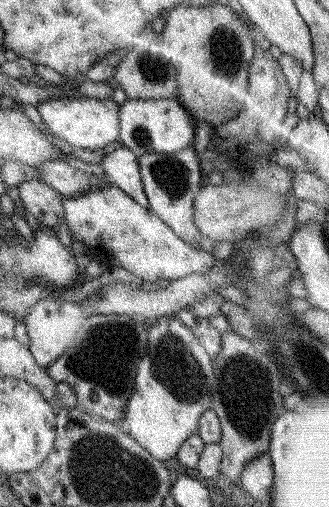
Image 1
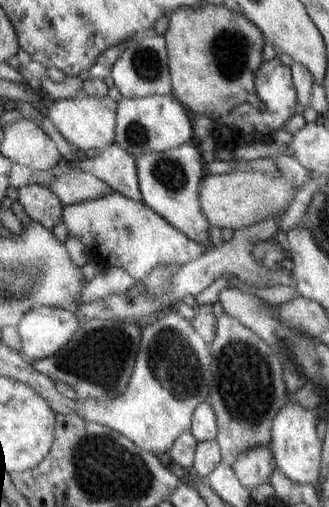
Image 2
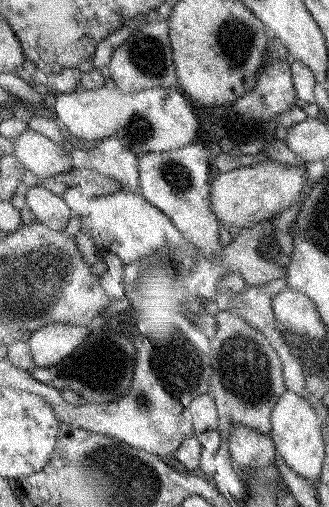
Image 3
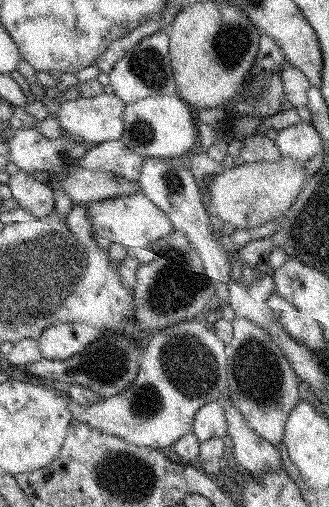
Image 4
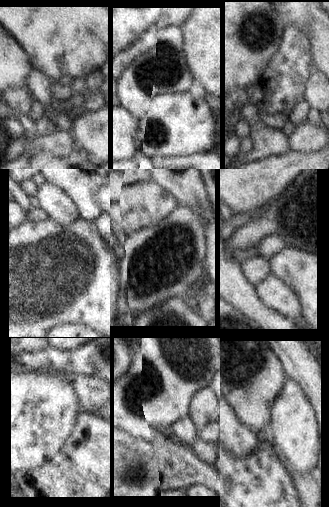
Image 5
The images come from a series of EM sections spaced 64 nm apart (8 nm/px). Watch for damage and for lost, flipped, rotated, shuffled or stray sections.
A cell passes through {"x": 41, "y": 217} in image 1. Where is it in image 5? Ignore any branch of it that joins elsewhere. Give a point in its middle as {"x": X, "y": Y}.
{"x": 58, "y": 206}

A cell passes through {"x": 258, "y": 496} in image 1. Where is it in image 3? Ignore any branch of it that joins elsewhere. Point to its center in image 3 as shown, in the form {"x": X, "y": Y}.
{"x": 250, "y": 450}

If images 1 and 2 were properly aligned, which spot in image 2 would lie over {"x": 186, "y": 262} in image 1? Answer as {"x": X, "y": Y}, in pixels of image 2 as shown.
{"x": 183, "y": 250}

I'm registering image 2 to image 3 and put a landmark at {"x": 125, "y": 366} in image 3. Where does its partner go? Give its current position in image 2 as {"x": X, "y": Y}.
{"x": 122, "y": 361}

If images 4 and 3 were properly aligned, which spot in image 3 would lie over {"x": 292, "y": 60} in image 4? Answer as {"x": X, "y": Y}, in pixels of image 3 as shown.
{"x": 302, "y": 60}

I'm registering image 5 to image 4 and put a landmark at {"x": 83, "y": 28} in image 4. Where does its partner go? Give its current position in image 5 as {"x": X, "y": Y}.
{"x": 85, "y": 38}

